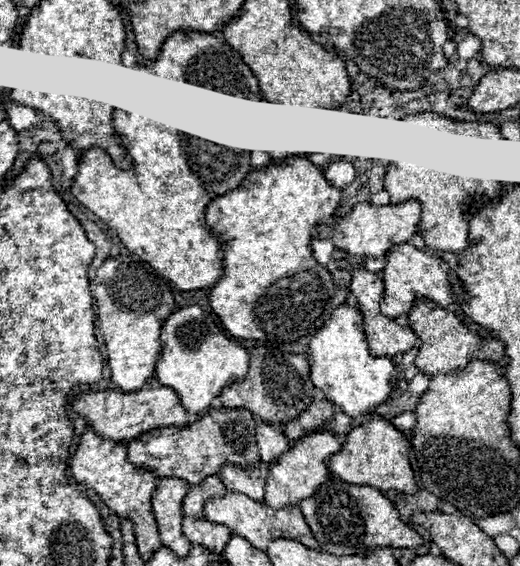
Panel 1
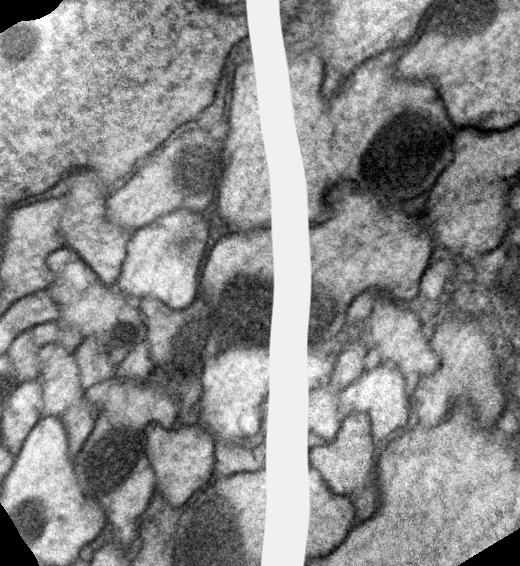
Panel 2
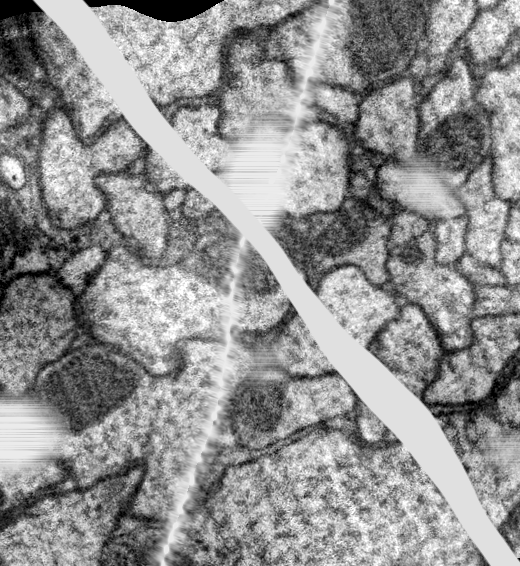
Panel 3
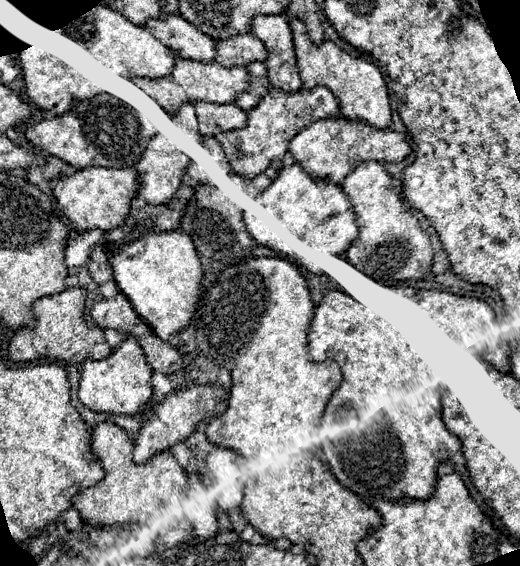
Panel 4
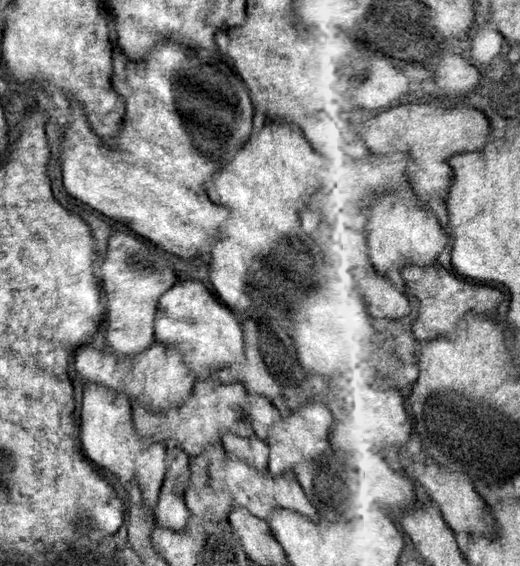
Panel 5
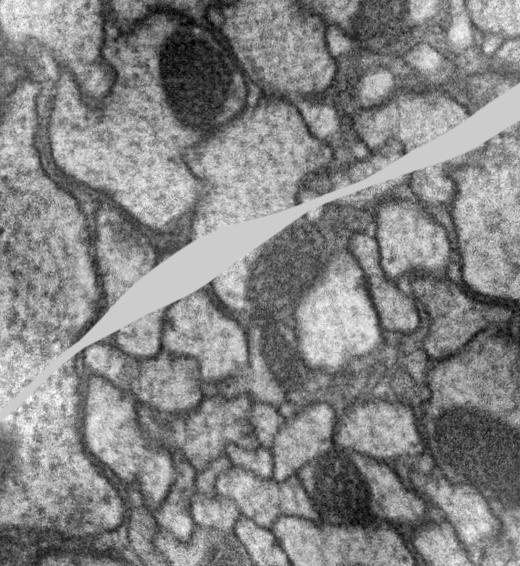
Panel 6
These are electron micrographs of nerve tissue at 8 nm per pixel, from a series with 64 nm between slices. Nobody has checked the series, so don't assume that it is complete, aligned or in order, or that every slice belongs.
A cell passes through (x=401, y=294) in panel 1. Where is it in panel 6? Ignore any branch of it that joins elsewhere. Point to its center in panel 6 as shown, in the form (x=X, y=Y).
(x=410, y=238)

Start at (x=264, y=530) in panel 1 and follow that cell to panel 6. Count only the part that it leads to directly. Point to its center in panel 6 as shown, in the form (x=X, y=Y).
(x=264, y=500)

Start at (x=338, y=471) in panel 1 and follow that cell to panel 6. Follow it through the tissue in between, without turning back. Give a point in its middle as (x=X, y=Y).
(x=379, y=429)

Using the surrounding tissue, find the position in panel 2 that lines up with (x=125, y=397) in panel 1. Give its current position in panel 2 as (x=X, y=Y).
(x=98, y=220)

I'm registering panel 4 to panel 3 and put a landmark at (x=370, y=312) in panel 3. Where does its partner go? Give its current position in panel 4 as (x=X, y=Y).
(x=297, y=184)

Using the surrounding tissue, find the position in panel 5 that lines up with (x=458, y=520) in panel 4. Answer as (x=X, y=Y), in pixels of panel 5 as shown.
(x=138, y=17)

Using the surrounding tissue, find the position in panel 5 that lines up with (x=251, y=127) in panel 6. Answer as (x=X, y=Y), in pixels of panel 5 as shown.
(x=257, y=148)

